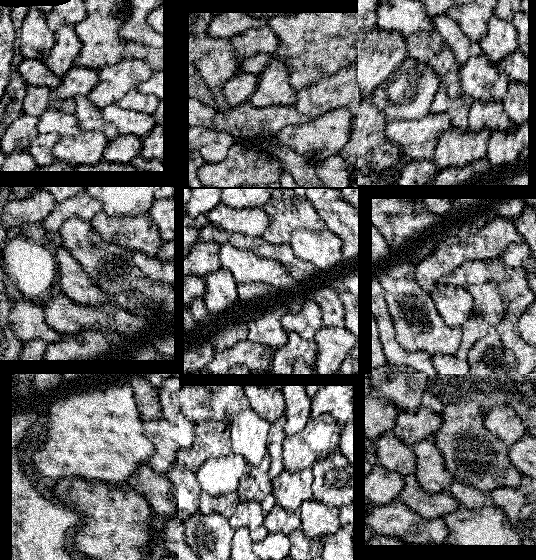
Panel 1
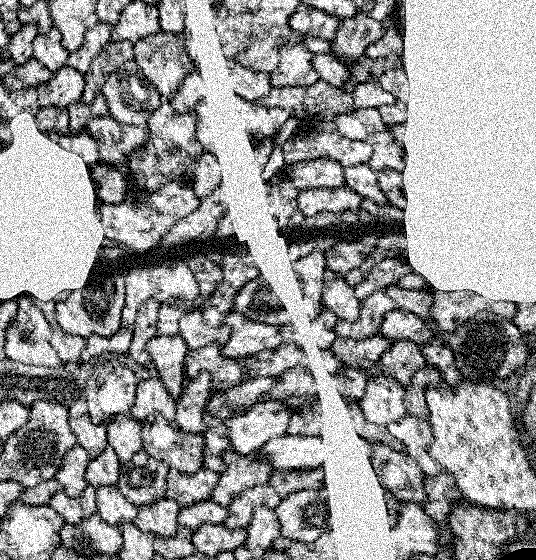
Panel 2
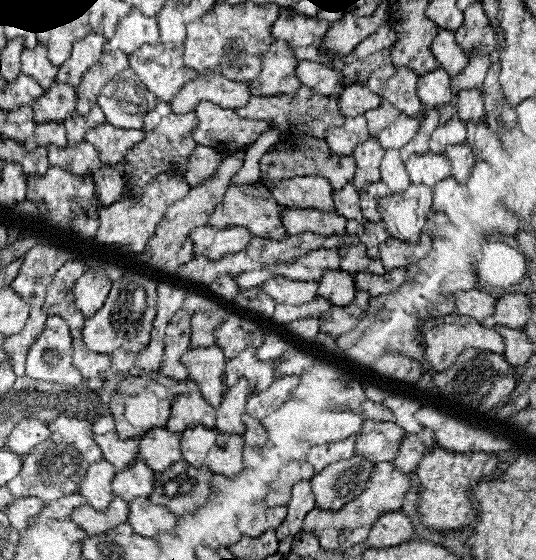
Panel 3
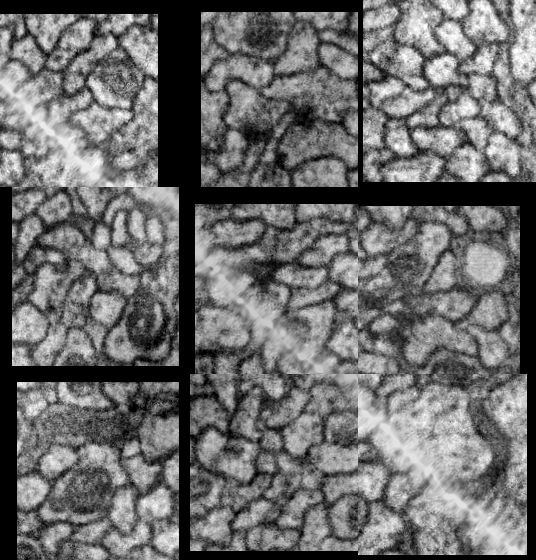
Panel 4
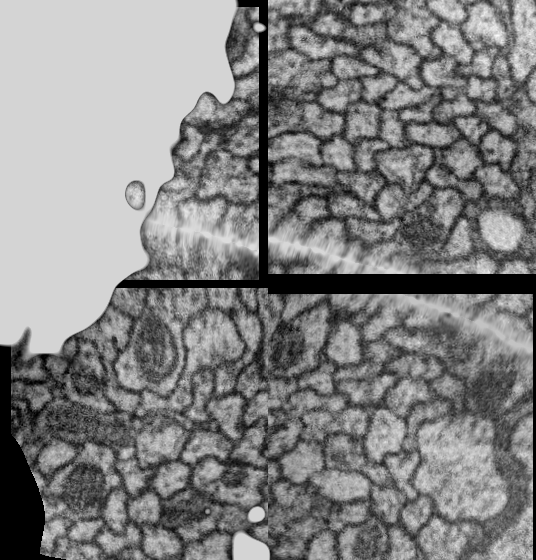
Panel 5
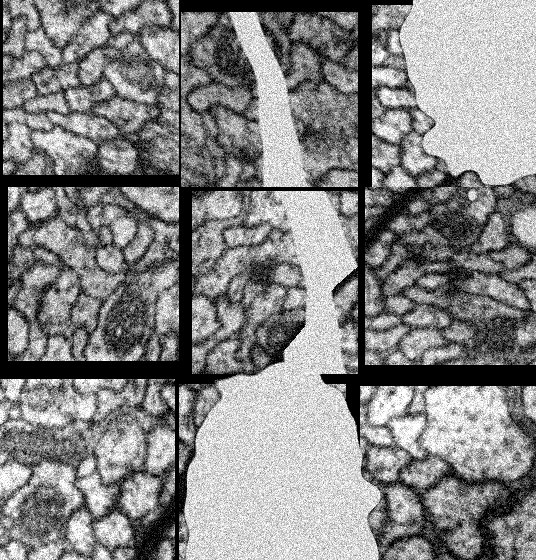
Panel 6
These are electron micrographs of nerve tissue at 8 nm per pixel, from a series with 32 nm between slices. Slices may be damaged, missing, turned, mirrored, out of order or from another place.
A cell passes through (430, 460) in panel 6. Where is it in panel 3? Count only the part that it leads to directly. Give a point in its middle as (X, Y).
(415, 447)

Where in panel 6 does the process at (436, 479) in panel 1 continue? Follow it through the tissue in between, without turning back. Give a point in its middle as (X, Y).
(80, 535)

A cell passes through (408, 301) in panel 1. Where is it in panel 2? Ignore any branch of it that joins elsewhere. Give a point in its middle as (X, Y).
(99, 299)

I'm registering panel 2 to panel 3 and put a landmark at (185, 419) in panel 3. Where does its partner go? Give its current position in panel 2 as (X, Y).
(147, 407)

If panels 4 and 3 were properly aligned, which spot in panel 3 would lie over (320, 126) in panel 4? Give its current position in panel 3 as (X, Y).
(304, 145)

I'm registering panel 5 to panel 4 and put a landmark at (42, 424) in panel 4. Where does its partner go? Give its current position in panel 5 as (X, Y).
(45, 417)

